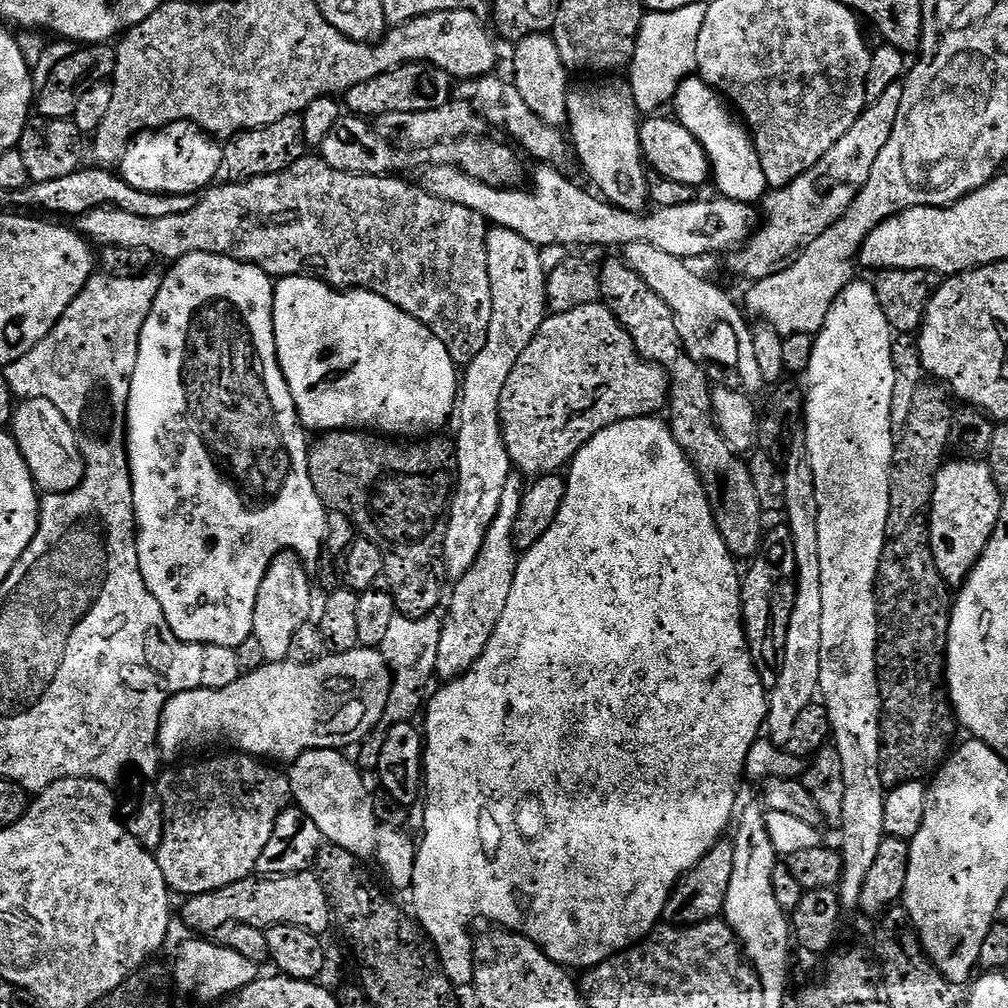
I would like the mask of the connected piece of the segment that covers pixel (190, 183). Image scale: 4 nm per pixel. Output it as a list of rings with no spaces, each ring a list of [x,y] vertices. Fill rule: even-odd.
[[[183,120],[135,136],[118,166],[118,175],[130,182],[134,190],[157,192],[163,196],[187,196],[207,189],[215,181],[212,179],[221,175],[223,162],[223,147],[203,128]]]

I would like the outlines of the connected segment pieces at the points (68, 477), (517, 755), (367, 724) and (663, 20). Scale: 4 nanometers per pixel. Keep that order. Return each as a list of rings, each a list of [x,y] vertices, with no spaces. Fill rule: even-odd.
[[[20,400],[15,405],[10,425],[10,435],[16,440],[22,458],[26,458],[26,466],[30,470],[32,480],[37,489],[44,494],[62,494],[74,490],[84,477],[84,456],[80,453],[80,442],[66,418],[62,418],[62,410],[54,406],[54,402],[45,400]]]
[[[656,416],[623,420],[598,434],[594,434],[594,438],[590,438],[590,442],[586,442],[586,446],[582,446],[582,450],[578,450],[578,454],[566,469],[566,498],[562,502],[558,518],[539,542],[519,557],[514,586],[510,590],[510,602],[506,602],[506,610],[502,610],[502,618],[498,622],[482,658],[478,658],[474,674],[460,676],[457,680],[449,680],[440,686],[444,688],[438,689],[439,687],[437,687],[435,689],[435,692],[437,691],[436,697],[434,697],[434,692],[426,704],[428,717],[425,718],[424,724],[422,723],[422,736],[426,741],[422,761],[422,776],[426,781],[428,805],[424,808],[424,837],[418,840],[410,896],[412,896],[413,906],[416,907],[415,919],[425,937],[430,941],[431,947],[438,953],[440,965],[443,966],[444,973],[448,975],[452,985],[466,984],[468,986],[472,984],[472,975],[476,969],[476,957],[474,955],[474,936],[473,933],[468,933],[468,927],[475,920],[489,920],[492,923],[489,925],[499,926],[509,932],[517,932],[519,936],[533,940],[555,964],[566,969],[591,970],[611,956],[623,953],[639,944],[661,923],[664,907],[676,883],[727,833],[724,831],[727,830],[728,823],[730,823],[730,828],[738,812],[736,799],[740,796],[740,780],[745,779],[746,754],[750,754],[750,746],[754,746],[754,742],[761,739],[766,728],[770,695],[769,689],[762,686],[762,678],[758,678],[758,670],[754,666],[752,655],[748,649],[748,639],[744,633],[744,615],[740,609],[742,576],[739,571],[736,573],[736,567],[738,567],[737,561],[730,554],[730,550],[726,550],[726,542],[722,542],[722,534],[718,534],[718,526],[714,522],[712,507],[707,494],[704,493],[704,484],[700,481],[700,475],[697,474],[692,461],[685,456],[678,446],[678,442],[673,440],[671,427],[665,421],[663,424]]]
[[[358,646],[349,652],[325,654],[313,664],[264,662],[261,665],[253,672],[245,671],[234,686],[226,686],[222,690],[201,686],[170,697],[160,715],[156,739],[161,757],[165,761],[176,762],[183,752],[216,748],[212,750],[235,750],[272,762],[291,762],[319,748],[348,750],[351,744],[359,745],[372,735],[386,710],[392,689],[392,672],[388,668],[388,661],[374,648]]]
[[[693,2],[690,6],[682,6],[682,10],[648,12],[645,15],[640,23],[640,38],[630,65],[630,83],[637,112],[656,114],[659,108],[667,104],[669,107],[676,99],[680,83],[696,72],[698,34],[702,34],[702,22],[706,22],[707,13],[707,3]]]

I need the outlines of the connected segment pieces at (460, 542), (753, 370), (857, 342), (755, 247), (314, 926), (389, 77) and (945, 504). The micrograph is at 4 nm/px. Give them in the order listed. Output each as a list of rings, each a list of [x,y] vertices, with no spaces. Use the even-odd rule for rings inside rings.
[[[493,227],[488,234],[486,242],[486,256],[488,258],[488,269],[490,270],[490,298],[492,299],[492,313],[490,314],[490,334],[486,334],[486,346],[482,346],[478,358],[474,358],[462,372],[462,395],[458,400],[458,420],[460,416],[460,425],[456,428],[456,440],[454,439],[454,447],[456,450],[456,470],[454,476],[454,484],[456,480],[456,492],[451,493],[450,507],[448,509],[448,529],[446,530],[446,538],[444,539],[444,566],[449,577],[459,578],[466,575],[470,568],[474,566],[482,544],[486,542],[486,534],[490,530],[490,522],[494,522],[494,518],[498,514],[498,506],[502,502],[502,490],[506,487],[506,478],[513,475],[514,469],[512,459],[508,456],[506,450],[506,442],[502,434],[502,426],[500,425],[500,403],[502,402],[502,389],[506,387],[506,378],[510,378],[510,374],[514,370],[514,366],[518,362],[518,358],[522,358],[522,350],[526,350],[526,346],[530,346],[530,342],[534,338],[534,334],[542,326],[546,309],[548,308],[548,295],[546,294],[546,286],[548,278],[542,268],[540,261],[541,249],[537,245],[526,242],[526,238],[522,238],[522,234],[514,234],[514,230],[506,230],[505,228]]]
[[[629,244],[623,252],[622,256],[628,267],[640,275],[646,286],[650,286],[650,290],[654,290],[654,294],[658,294],[658,298],[666,302],[666,306],[670,306],[688,357],[702,366],[708,366],[712,360],[712,347],[716,344],[716,328],[728,328],[728,336],[732,339],[732,352],[736,355],[735,383],[749,394],[756,394],[759,388],[765,387],[762,374],[758,370],[758,358],[754,358],[753,329],[748,328],[744,321],[745,313],[737,301],[736,305],[718,285],[711,284],[704,276],[699,276],[685,261],[665,254],[654,246]]]
[[[860,278],[853,279],[838,294],[834,306],[830,306],[830,314],[826,314],[826,322],[822,330],[814,336],[814,355],[810,358],[810,366],[806,373],[806,399],[802,424],[802,439],[808,446],[808,461],[814,474],[816,487],[816,501],[820,507],[818,514],[818,562],[822,562],[822,650],[820,651],[820,691],[822,703],[828,709],[834,747],[838,750],[838,758],[842,758],[842,782],[846,782],[846,795],[842,801],[842,818],[838,822],[840,828],[840,844],[838,851],[840,859],[844,861],[844,869],[840,875],[838,891],[841,909],[859,909],[862,886],[866,886],[866,874],[870,874],[870,866],[874,866],[874,858],[878,858],[878,846],[884,841],[884,823],[882,810],[886,789],[880,773],[880,687],[876,677],[876,643],[880,640],[880,620],[876,616],[876,575],[880,559],[884,553],[884,545],[889,539],[888,515],[892,509],[892,454],[894,441],[892,438],[892,423],[890,410],[894,398],[894,382],[896,381],[896,367],[892,361],[892,341],[894,333],[890,322],[886,322],[886,314],[882,314],[882,306],[878,302],[878,294],[871,283]]]
[[[897,82],[888,87],[882,98],[871,101],[861,112],[860,117],[838,138],[838,142],[808,172],[802,173],[794,182],[769,191],[762,201],[762,223],[753,237],[739,250],[727,257],[728,268],[732,272],[741,272],[755,282],[772,276],[787,268],[801,252],[810,246],[826,230],[834,226],[850,210],[854,198],[866,186],[882,146],[890,142],[898,110],[902,106],[903,83]]]
[[[305,870],[298,872],[294,876],[274,876],[271,878],[249,878],[239,880],[230,886],[220,888],[217,892],[207,892],[201,896],[194,896],[183,901],[184,903],[184,924],[188,928],[193,928],[196,934],[212,934],[227,929],[229,926],[245,924],[255,928],[265,930],[278,926],[279,924],[289,924],[298,926],[302,930],[312,932],[315,936],[323,937],[324,931],[333,927],[332,908],[328,905],[326,890],[322,890],[322,882],[316,877],[315,871]]]
[[[403,64],[386,74],[378,74],[378,78],[369,78],[366,82],[358,82],[358,86],[350,86],[350,90],[343,93],[342,104],[351,115],[365,118],[434,110],[438,106],[446,106],[453,99],[452,84],[454,77],[438,66]]]
[[[980,458],[949,459],[936,475],[936,489],[932,495],[930,511],[926,516],[926,527],[934,562],[949,586],[963,584],[971,574],[972,567],[979,562],[981,554],[986,550],[996,529],[996,524],[1000,520],[1002,506],[1006,503],[1005,497],[1000,496],[1003,496],[1002,490],[995,482],[990,466]]]

